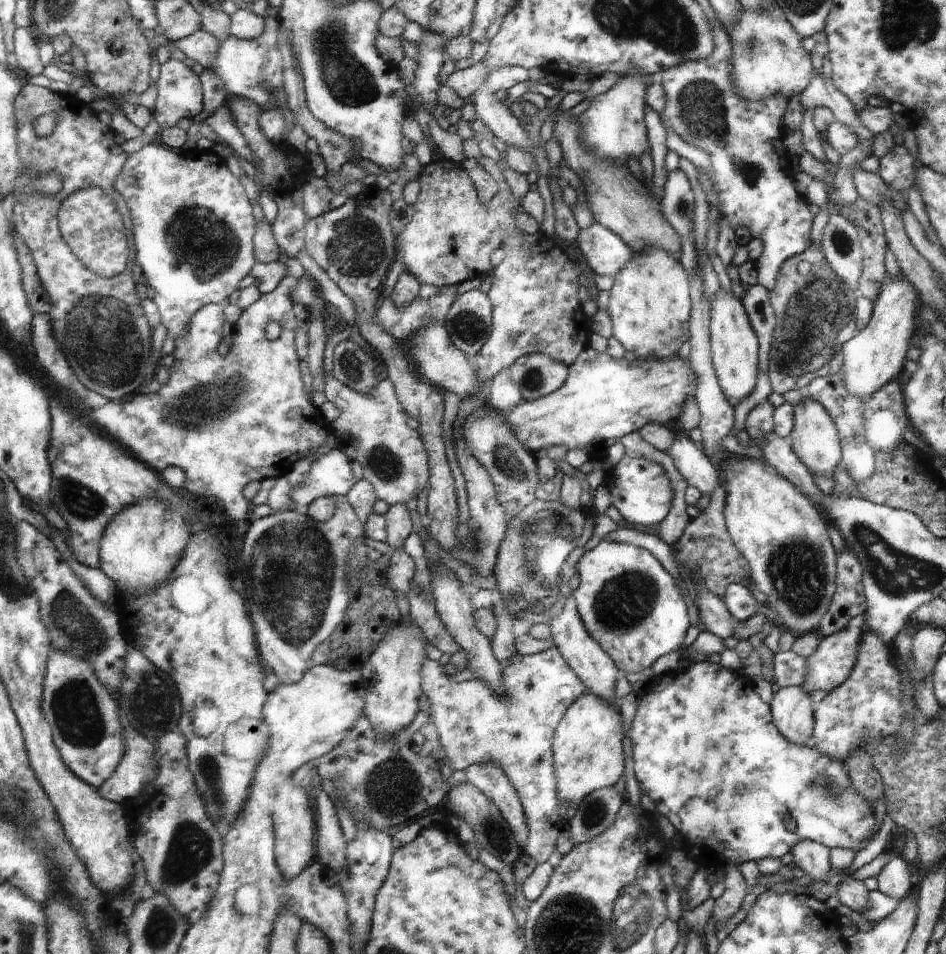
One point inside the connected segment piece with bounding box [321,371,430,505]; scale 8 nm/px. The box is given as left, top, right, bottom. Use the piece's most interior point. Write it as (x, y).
(391, 454)

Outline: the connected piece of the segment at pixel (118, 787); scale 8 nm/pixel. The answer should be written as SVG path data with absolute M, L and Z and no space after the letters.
M124 728L126 754L112 777L100 785L99 793L115 803L137 798L158 773L156 746L137 730Z

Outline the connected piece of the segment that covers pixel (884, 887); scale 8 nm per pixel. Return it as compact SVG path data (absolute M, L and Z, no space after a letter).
M902 856L886 858L876 874L877 890L892 898L903 899L912 889L911 871Z

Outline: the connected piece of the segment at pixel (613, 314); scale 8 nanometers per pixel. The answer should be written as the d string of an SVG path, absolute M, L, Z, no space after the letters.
M648 245L646 249L634 252L613 278L614 283L609 290L609 306L607 313L613 326L613 337L630 353L639 359L664 359L674 356L682 342L688 340L688 318L691 318L691 292L688 292L687 269L668 251Z

